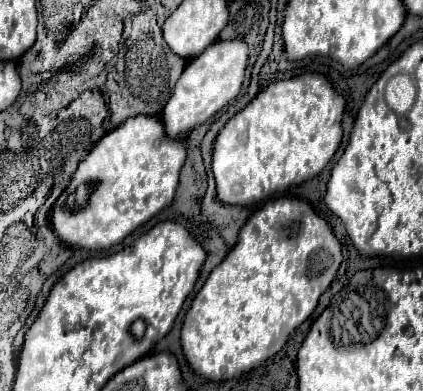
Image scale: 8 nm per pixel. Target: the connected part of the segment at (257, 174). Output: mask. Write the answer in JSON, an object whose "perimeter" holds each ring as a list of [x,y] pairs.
{"perimeter":[[[303,73],[269,85],[243,111],[229,119],[215,139],[211,169],[217,181],[217,197],[227,205],[257,205],[283,193],[291,185],[301,185],[307,179],[317,177],[341,145],[343,111],[345,99],[321,73]]]}

